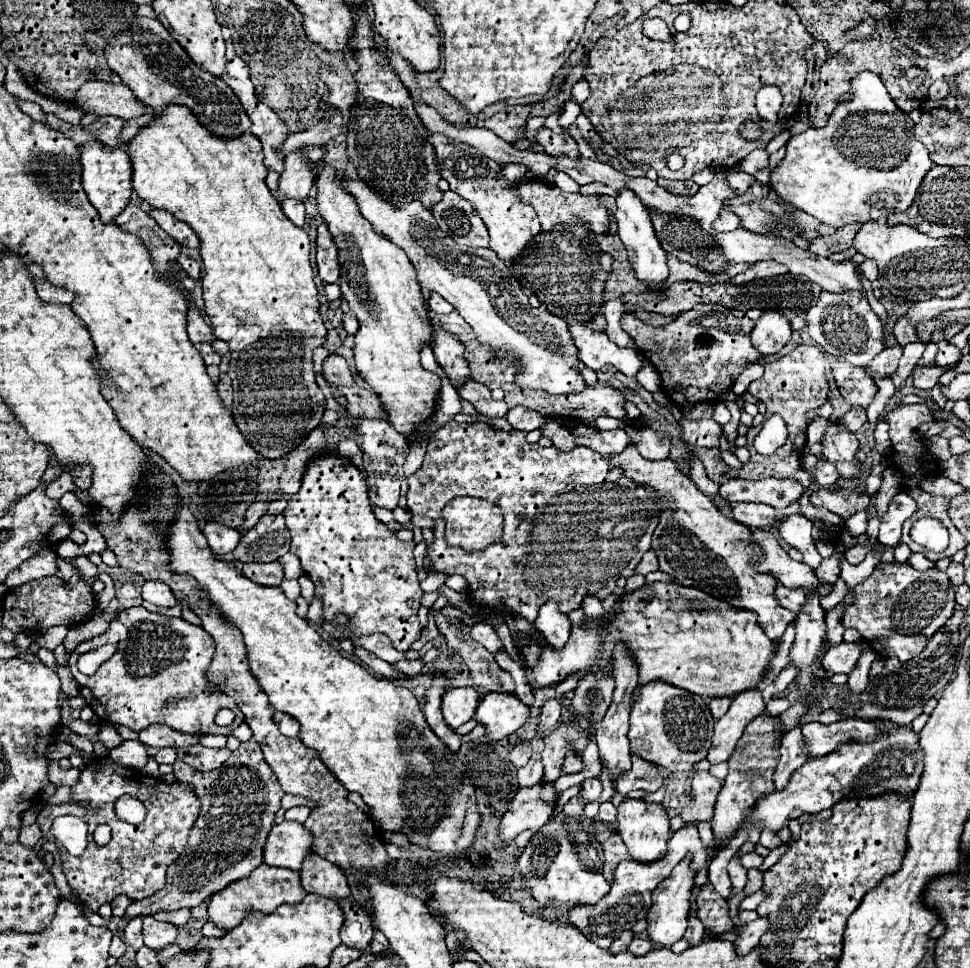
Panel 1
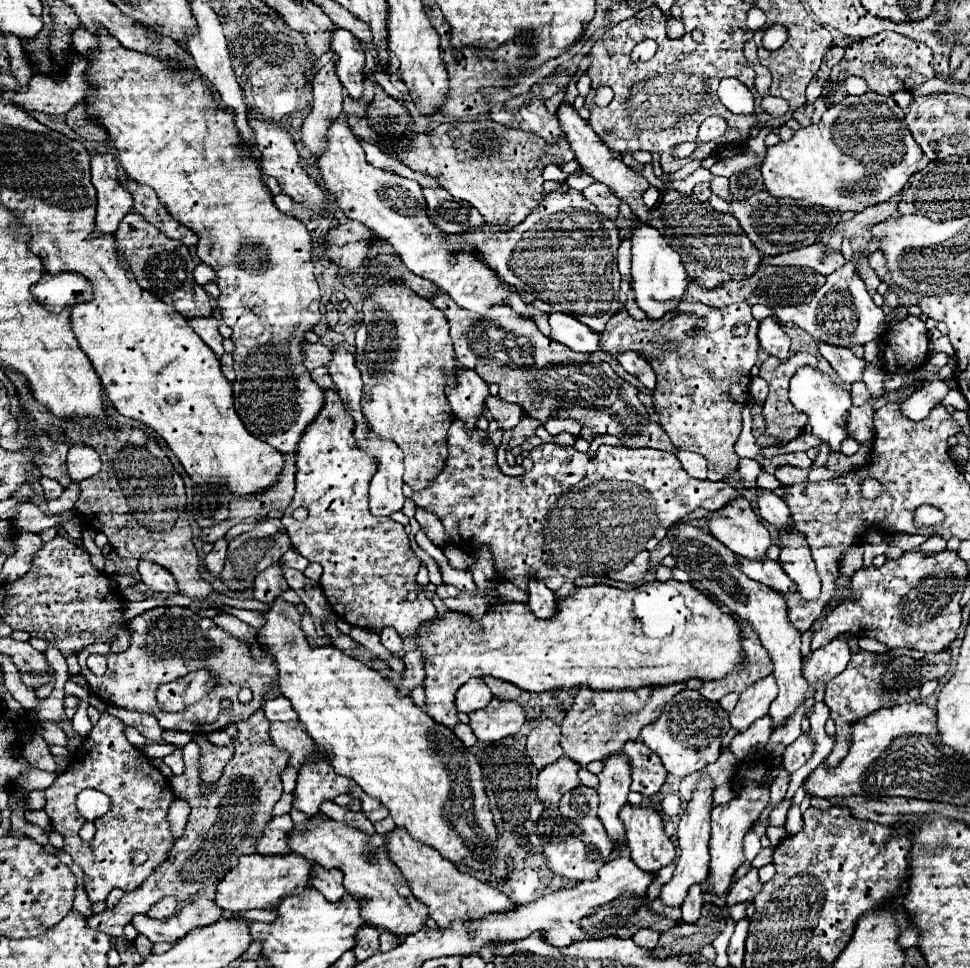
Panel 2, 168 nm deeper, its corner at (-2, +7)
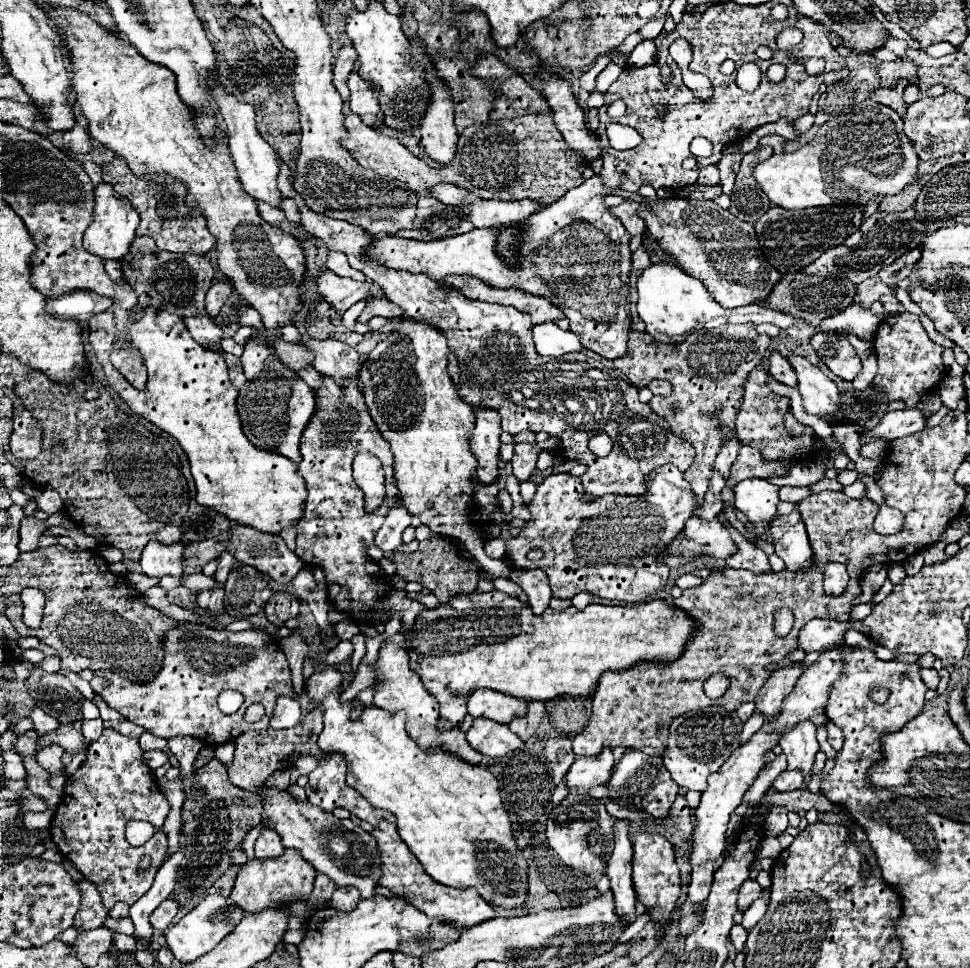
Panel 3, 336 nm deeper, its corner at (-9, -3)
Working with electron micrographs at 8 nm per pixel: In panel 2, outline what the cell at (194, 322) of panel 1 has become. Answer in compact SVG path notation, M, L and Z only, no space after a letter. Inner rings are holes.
M130 212L122 222L120 228L114 234L116 238L116 252L120 258L124 258L130 266L130 270L136 276L136 282L142 290L152 292L162 302L172 304L176 312L180 312L184 318L194 316L210 316L212 314L212 302L204 288L200 288L194 280L194 260L190 256L188 246L180 244L178 240L168 240L160 230L156 230L152 224L144 222L140 214Z

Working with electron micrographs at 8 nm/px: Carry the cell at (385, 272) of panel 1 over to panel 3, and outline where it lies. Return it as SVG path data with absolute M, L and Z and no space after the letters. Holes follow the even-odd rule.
M401 318L399 324L401 326L397 326L395 332L391 332L383 342L375 346L375 350L363 362L361 372L359 372L359 382L363 388L369 414L375 420L381 436L389 442L391 452L395 456L393 466L395 466L395 482L399 488L399 496L403 504L407 506L407 510L413 516L417 516L421 524L429 526L435 534L459 538L485 572L489 572L491 576L509 578L511 568L507 566L505 560L491 560L485 554L481 532L475 530L469 518L469 512L473 506L471 478L475 476L477 460L471 454L467 432L473 428L475 414L473 414L473 408L467 406L463 398L459 398L457 386L447 372L447 364L449 364L447 338L443 338L443 334L435 330L435 326L427 326L427 322Z

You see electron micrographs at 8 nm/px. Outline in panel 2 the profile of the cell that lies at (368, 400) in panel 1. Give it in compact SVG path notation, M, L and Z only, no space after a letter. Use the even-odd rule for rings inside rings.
M316 368L316 370L312 370L312 372L310 372L310 376L312 376L312 380L314 380L320 388L324 388L324 390L334 388L332 376L328 374L328 370L326 370L326 368Z

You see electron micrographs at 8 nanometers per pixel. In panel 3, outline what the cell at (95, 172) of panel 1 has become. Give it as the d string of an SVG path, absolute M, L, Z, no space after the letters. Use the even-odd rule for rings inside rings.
M101 182L95 188L95 218L93 218L93 224L85 230L83 246L85 246L87 252L91 252L95 256L101 256L103 260L107 260L107 258L121 260L127 254L131 240L135 238L135 228L137 226L139 226L139 214L131 206L131 202L127 202L125 198L115 194L111 184Z

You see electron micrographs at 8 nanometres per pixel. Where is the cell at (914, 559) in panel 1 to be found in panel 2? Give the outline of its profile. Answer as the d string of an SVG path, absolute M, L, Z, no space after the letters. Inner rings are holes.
M930 536L922 546L920 546L926 554L934 554L934 552L940 552L946 548L946 540L940 538L940 536Z

